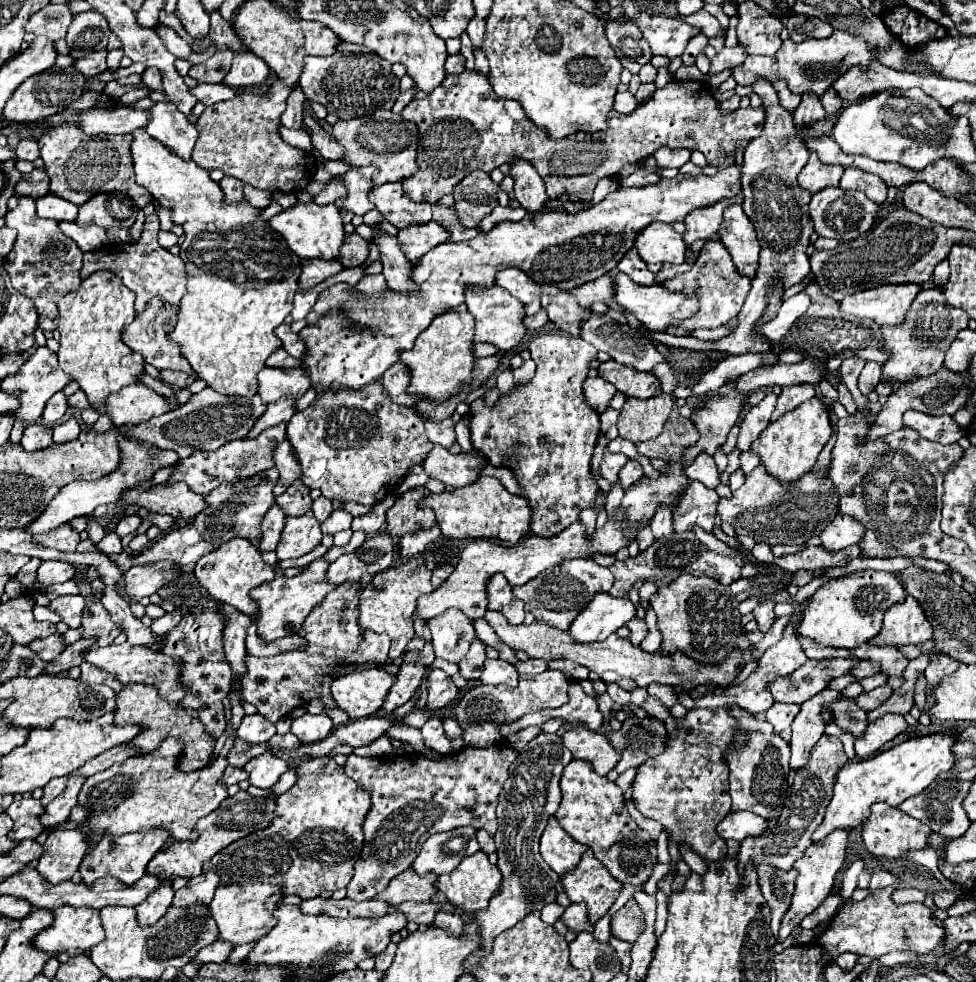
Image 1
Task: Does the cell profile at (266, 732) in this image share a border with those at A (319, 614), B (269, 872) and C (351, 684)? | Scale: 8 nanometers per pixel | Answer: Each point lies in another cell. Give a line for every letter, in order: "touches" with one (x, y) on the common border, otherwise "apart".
A: touches (265, 717)
B: apart
C: apart

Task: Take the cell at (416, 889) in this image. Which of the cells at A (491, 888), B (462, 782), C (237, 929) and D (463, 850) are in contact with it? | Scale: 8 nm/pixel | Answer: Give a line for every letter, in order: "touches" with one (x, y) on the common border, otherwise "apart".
A: touches (434, 883)
B: touches (391, 880)
C: apart
D: touches (424, 873)

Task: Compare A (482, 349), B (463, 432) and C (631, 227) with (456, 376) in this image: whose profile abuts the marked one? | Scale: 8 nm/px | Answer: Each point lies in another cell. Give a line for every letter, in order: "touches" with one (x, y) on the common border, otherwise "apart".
A: touches (472, 351)
B: apart
C: touches (423, 330)

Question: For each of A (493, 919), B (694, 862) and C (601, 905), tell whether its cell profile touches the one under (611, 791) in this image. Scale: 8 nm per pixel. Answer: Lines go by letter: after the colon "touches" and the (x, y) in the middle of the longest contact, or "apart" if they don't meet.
A: touches (560, 788)
B: apart
C: touches (604, 865)

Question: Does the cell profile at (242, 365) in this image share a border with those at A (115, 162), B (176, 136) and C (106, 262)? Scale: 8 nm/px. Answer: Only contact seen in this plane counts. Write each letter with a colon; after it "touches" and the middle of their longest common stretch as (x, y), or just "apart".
A: touches (134, 171)
B: touches (167, 147)
C: touches (185, 284)

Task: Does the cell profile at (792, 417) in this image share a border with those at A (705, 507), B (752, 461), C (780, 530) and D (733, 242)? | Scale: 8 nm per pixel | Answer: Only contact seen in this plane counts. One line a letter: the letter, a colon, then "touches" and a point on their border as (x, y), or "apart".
A: apart
B: touches (756, 454)
C: touches (778, 479)
D: apart

